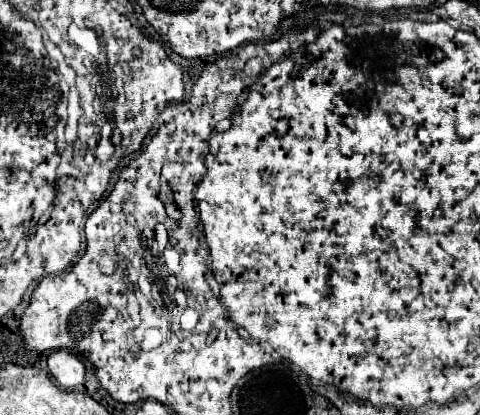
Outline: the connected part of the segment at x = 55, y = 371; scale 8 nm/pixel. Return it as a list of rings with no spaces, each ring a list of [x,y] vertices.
[[[57,350],[51,352],[47,358],[47,366],[51,377],[59,387],[73,389],[85,380],[85,366],[83,362],[67,352],[67,350]]]

